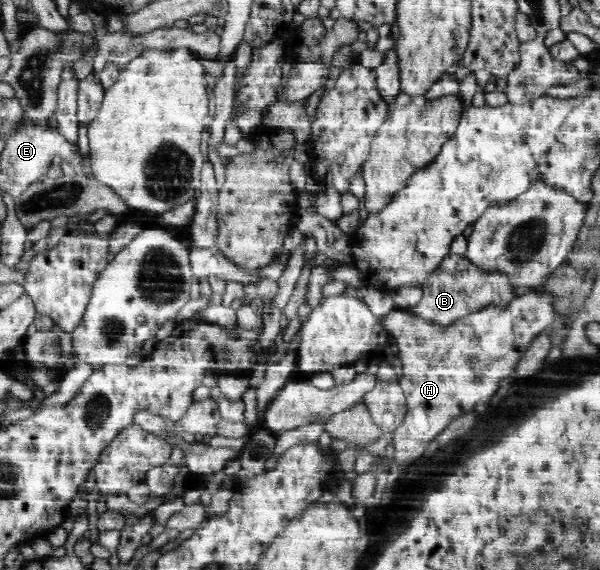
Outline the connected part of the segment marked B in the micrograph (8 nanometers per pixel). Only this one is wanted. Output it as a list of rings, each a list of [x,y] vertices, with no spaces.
[[[448,253],[418,285],[421,289],[420,301],[405,309],[412,318],[426,321],[440,330],[452,328],[459,321],[480,314],[489,308],[508,307],[520,296],[520,284],[514,282],[512,274],[500,268],[484,268],[476,264],[468,254]]]

